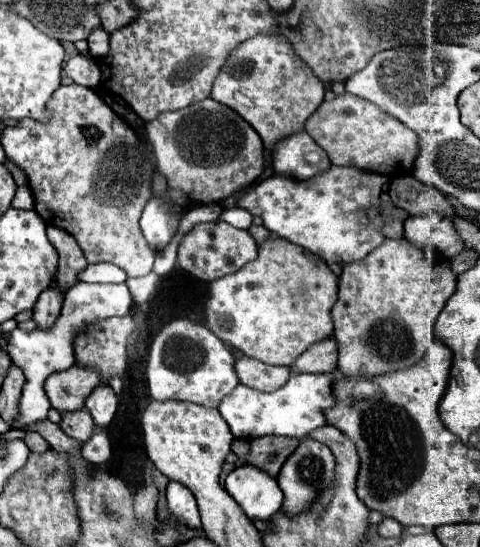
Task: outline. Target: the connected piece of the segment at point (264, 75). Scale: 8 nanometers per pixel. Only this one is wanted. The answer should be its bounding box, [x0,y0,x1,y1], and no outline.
[211,35,323,149]

